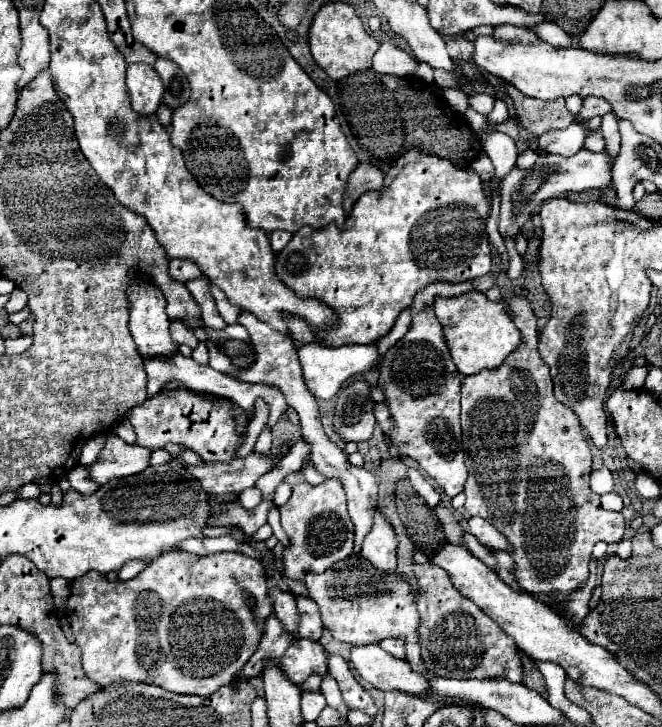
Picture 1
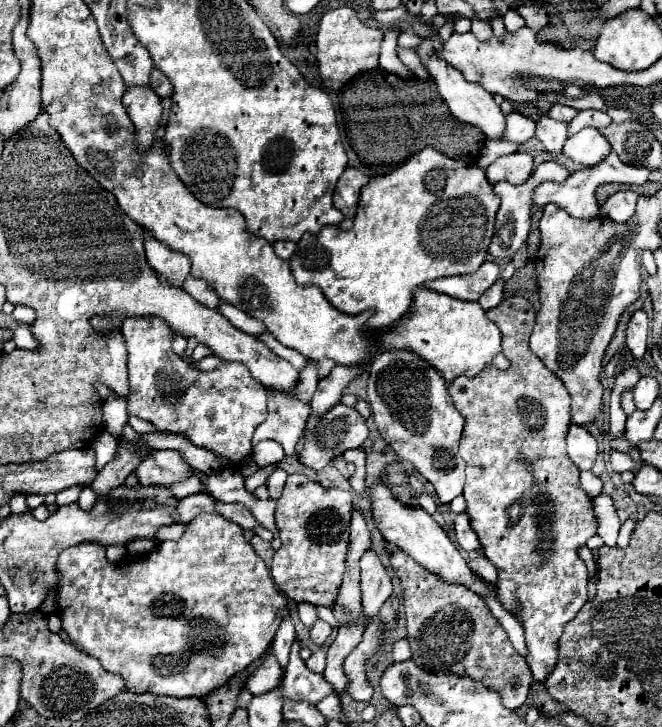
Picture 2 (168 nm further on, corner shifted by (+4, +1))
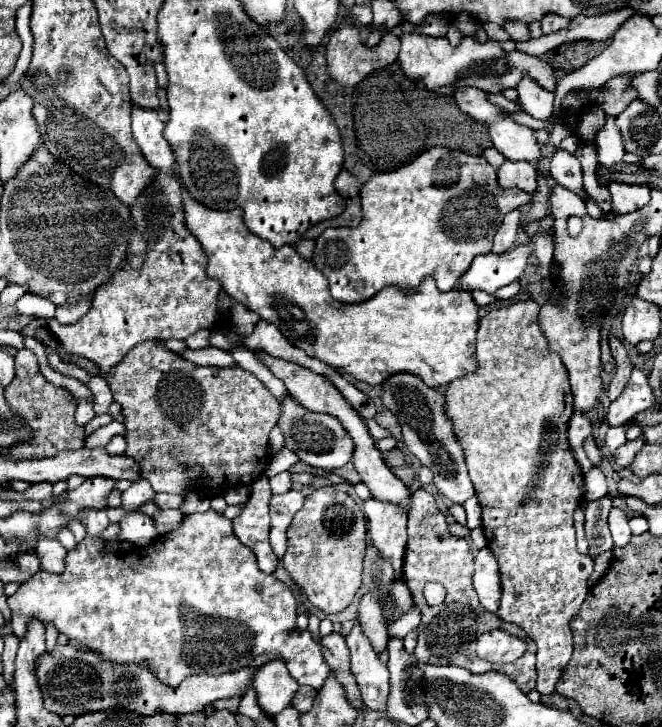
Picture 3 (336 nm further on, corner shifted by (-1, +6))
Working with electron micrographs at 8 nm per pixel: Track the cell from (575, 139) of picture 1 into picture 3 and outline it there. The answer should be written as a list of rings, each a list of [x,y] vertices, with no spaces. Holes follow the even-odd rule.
[[[611,116],[605,120],[603,128],[597,132],[597,156],[599,156],[599,162],[609,168],[621,162],[623,154],[625,154],[623,136],[615,124],[615,116]]]

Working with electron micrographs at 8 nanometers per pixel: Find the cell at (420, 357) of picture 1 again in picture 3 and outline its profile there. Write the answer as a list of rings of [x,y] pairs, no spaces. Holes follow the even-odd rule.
[[[393,374],[383,386],[383,406],[389,408],[401,422],[405,446],[427,466],[435,480],[437,490],[453,504],[465,504],[473,494],[473,484],[465,466],[465,456],[459,442],[453,436],[451,420],[445,414],[445,396],[413,374]]]

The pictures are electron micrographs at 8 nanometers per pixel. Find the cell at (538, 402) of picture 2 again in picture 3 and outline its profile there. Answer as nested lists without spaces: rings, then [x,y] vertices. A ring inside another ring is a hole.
[[[533,300],[487,312],[479,324],[475,346],[477,372],[469,372],[447,386],[445,412],[465,452],[469,476],[483,508],[487,546],[499,562],[501,604],[495,614],[505,622],[519,624],[537,644],[537,692],[553,694],[573,654],[569,620],[585,602],[587,578],[593,572],[593,560],[579,554],[575,546],[573,512],[583,500],[583,474],[569,450],[565,430],[573,414],[567,368],[555,352],[549,352],[539,326],[539,304]]]

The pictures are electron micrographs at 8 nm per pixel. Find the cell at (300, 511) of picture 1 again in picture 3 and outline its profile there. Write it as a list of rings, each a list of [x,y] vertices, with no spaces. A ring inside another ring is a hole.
[[[323,486],[307,496],[303,508],[287,528],[287,552],[283,566],[309,602],[325,614],[345,610],[361,586],[367,522],[361,506],[345,492]]]

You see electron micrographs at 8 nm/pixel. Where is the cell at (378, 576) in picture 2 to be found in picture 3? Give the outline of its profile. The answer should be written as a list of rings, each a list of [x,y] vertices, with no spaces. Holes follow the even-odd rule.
[[[369,592],[361,598],[357,620],[361,624],[361,630],[365,630],[365,636],[369,636],[369,642],[373,644],[373,650],[377,654],[381,654],[387,646],[389,634],[387,634],[387,624],[381,618],[379,598],[373,592]]]

